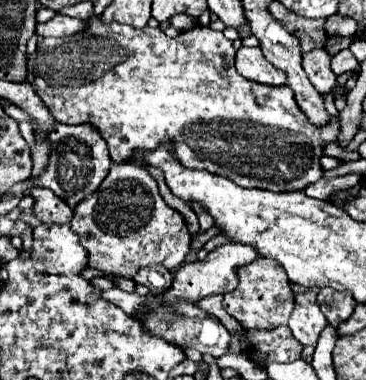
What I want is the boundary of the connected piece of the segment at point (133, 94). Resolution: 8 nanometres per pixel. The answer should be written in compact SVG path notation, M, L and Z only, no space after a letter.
M90 17L88 19L88 29L82 35L72 35L72 37L62 37L62 39L46 37L46 39L40 41L36 53L32 57L28 57L28 81L32 83L34 91L38 91L38 97L46 103L46 107L58 119L58 123L66 123L66 125L92 123L100 131L104 141L108 143L110 157L116 163L128 159L136 151L138 153L150 151L154 147L158 147L158 143L162 143L166 139L172 139L174 141L174 151L176 151L178 159L182 159L182 163L186 163L186 167L204 167L206 171L214 171L216 175L224 175L224 177L232 179L234 183L238 183L242 187L258 187L258 189L268 189L268 191L298 191L298 189L308 187L310 183L314 183L322 177L320 157L324 155L324 147L328 143L338 143L338 139L340 139L340 117L330 115L328 123L324 123L320 127L312 125L310 119L300 111L300 107L294 99L294 91L288 85L272 87L272 85L262 85L262 83L248 81L242 75L238 75L234 66L236 52L232 41L228 41L222 33L210 31L208 27L202 27L202 25L196 25L188 31L182 31L178 37L168 39L160 29L146 27L146 29L140 31L140 29L130 27L130 25L118 25L118 23L104 25L98 17Z

